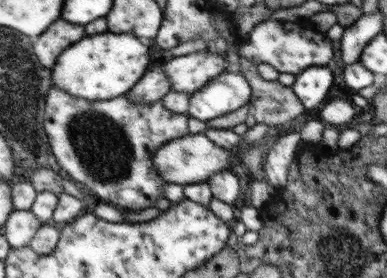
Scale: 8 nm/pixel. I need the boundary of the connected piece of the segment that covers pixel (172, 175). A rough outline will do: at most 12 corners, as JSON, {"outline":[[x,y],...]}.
{"outline":[[204,133],[163,144],[152,157],[166,183],[231,170],[232,148]]}

